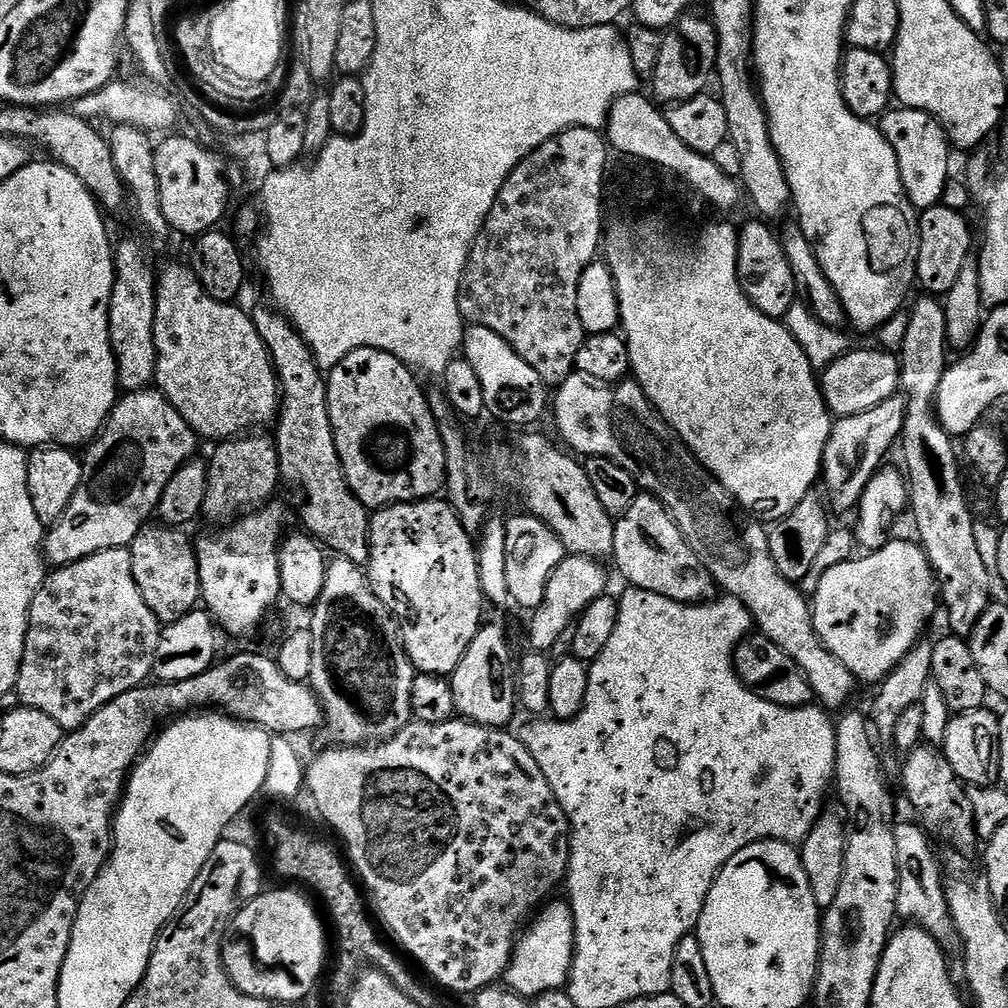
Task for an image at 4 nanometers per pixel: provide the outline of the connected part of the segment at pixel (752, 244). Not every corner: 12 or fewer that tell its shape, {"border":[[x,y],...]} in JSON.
{"border":[[763,219],[738,232],[738,278],[753,308],[780,320],[794,274]]}

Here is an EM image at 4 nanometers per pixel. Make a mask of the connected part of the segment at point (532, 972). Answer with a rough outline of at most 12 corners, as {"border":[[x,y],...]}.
{"border":[[571,903],[543,905],[516,942],[506,984],[535,998],[572,972]]}

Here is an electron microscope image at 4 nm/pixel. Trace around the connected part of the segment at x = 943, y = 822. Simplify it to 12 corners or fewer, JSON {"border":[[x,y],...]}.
{"border":[[936,746],[907,753],[900,780],[929,833],[978,844],[968,788]]}

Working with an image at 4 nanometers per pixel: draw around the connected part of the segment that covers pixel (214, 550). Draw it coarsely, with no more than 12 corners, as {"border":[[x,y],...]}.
{"border":[[288,512],[195,541],[205,609],[234,636],[281,603]]}

